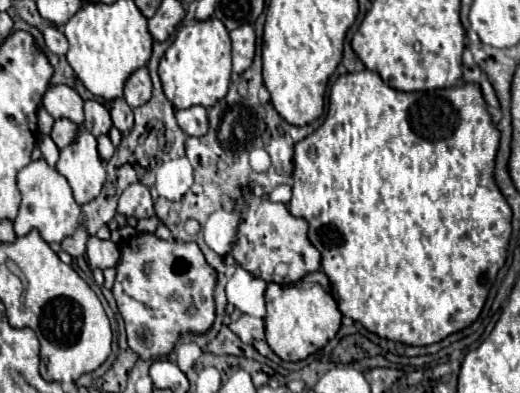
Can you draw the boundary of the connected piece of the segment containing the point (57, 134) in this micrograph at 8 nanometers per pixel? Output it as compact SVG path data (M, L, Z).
M58 118L56 122L54 122L54 126L52 126L52 132L50 132L50 138L54 140L54 144L58 146L58 148L64 148L64 146L68 146L74 138L76 138L76 124L74 122L70 122L68 118Z

